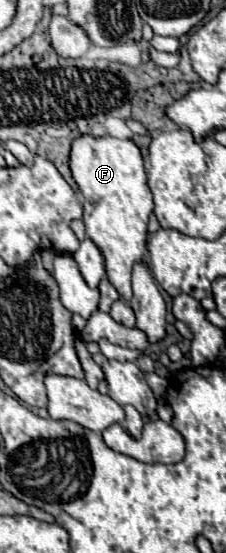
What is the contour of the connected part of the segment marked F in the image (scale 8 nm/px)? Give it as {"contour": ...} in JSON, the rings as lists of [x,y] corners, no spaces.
{"contour":[[[82,134],[74,138],[70,148],[70,172],[84,196],[82,220],[86,224],[86,236],[102,250],[108,280],[124,300],[130,300],[132,266],[146,256],[146,228],[154,210],[152,194],[146,186],[142,152],[128,138]]]}

